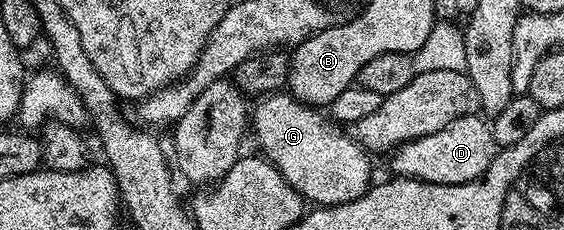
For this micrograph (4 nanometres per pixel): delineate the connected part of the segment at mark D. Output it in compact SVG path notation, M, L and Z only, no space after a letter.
M474 115L455 119L455 123L443 127L443 131L435 131L431 135L397 146L388 158L388 172L398 177L410 177L416 181L440 185L462 185L468 181L481 180L491 167L499 147L493 138L490 122L480 121L479 118L480 116Z

